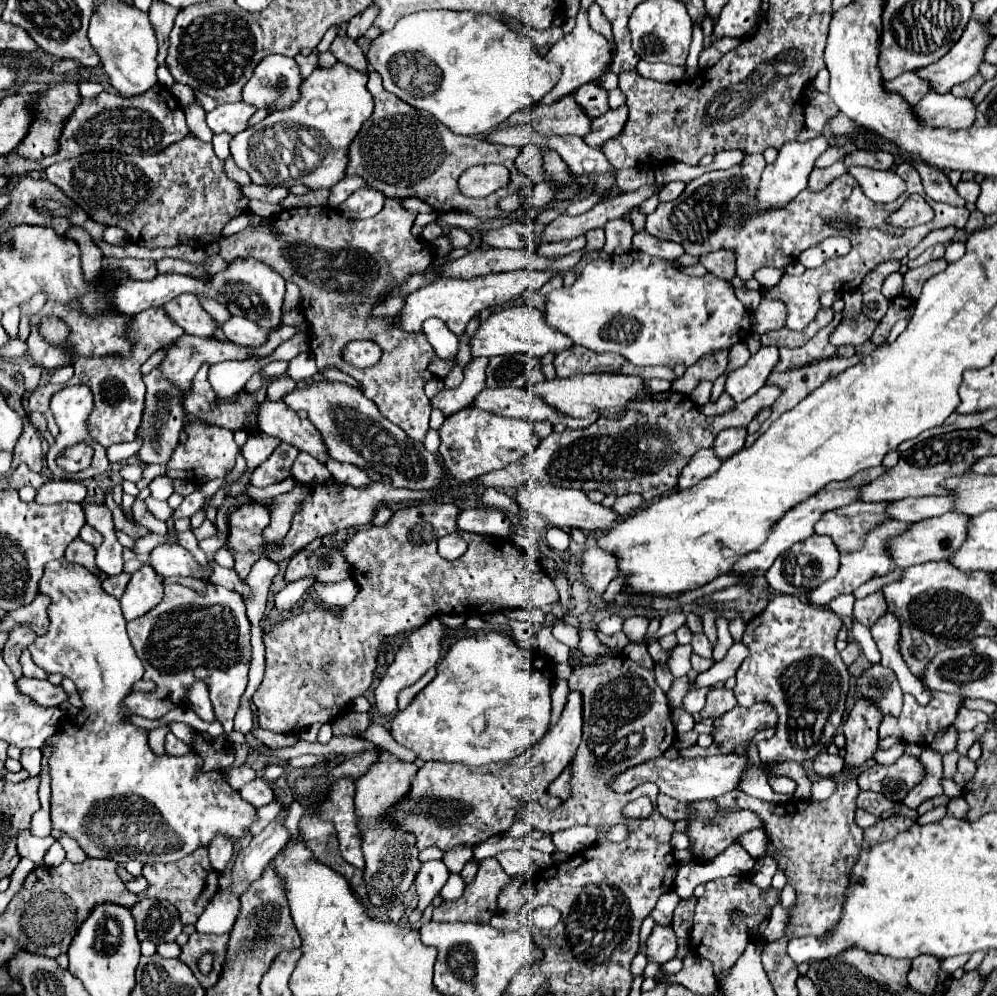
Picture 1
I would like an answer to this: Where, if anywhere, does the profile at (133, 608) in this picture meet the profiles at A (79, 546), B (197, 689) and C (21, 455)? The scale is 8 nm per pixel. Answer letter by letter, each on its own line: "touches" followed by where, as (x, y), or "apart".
A: apart
B: apart
C: apart

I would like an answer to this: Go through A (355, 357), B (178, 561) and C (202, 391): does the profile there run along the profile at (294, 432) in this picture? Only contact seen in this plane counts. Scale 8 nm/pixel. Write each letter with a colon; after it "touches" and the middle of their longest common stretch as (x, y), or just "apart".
A: apart
B: apart
C: touches (259, 408)

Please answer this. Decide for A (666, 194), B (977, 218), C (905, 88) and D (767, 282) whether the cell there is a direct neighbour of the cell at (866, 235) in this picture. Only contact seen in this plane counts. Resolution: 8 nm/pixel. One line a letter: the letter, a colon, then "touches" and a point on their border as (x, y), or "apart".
A: touches (677, 197)
B: touches (966, 220)
C: apart
D: touches (768, 266)

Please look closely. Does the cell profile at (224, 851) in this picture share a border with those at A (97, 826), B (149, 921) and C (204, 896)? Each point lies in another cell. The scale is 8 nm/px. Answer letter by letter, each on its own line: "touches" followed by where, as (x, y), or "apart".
A: touches (223, 836)
B: apart
C: touches (210, 862)

